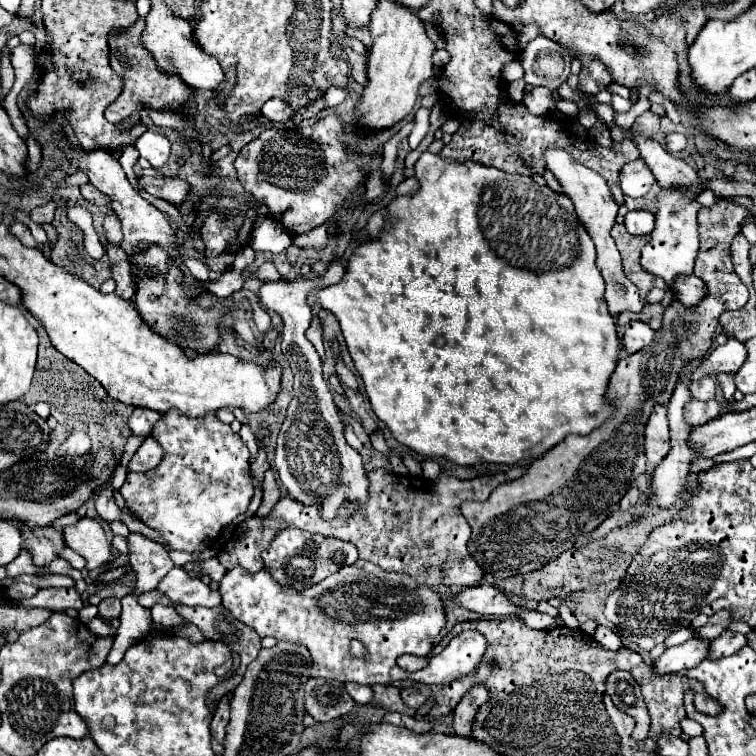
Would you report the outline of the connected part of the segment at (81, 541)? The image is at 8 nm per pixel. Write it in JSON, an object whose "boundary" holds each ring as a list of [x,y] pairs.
{"boundary":[[[82,517],[78,523],[64,527],[62,533],[64,533],[66,545],[86,559],[88,571],[92,571],[104,563],[112,563],[120,557],[120,553],[114,555],[112,543],[106,539],[98,519]]]}

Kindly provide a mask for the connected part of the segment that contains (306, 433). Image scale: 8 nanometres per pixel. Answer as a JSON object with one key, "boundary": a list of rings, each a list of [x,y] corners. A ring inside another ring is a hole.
{"boundary":[[[302,273],[292,283],[279,283],[272,281],[262,281],[260,287],[260,302],[266,309],[276,311],[282,321],[284,321],[284,331],[282,331],[282,353],[286,355],[290,369],[294,373],[294,399],[288,407],[286,419],[280,427],[278,433],[278,445],[276,445],[276,469],[282,485],[288,489],[288,495],[302,505],[318,505],[320,507],[320,517],[324,519],[336,519],[340,505],[344,501],[356,503],[358,509],[362,509],[368,501],[368,473],[362,463],[362,457],[358,451],[354,451],[346,439],[344,439],[344,425],[338,417],[338,409],[334,403],[334,395],[328,389],[324,377],[322,377],[322,363],[320,357],[314,349],[314,345],[306,339],[306,329],[310,327],[312,321],[312,311],[308,307],[308,293],[316,289],[316,283],[310,283],[304,279]]]}

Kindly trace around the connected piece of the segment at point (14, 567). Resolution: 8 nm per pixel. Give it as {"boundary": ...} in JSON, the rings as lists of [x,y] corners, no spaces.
{"boundary":[[[22,547],[20,554],[8,567],[8,577],[20,577],[20,575],[35,575],[38,572],[38,568],[33,565],[32,555],[26,547]]]}

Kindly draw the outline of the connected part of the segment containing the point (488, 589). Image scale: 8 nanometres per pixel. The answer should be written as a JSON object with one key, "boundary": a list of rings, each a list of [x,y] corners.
{"boundary":[[[476,585],[466,587],[462,593],[452,597],[452,601],[460,607],[476,611],[480,615],[518,615],[520,607],[512,605],[504,593],[492,585]]]}

